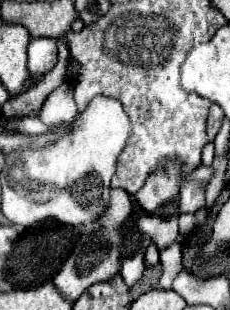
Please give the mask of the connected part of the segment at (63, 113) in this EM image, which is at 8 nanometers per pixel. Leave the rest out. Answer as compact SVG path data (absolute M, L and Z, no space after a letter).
M66 81L44 99L36 117L46 125L60 125L60 123L70 121L76 113L78 113L78 109L76 109L76 101L74 101L74 89Z

